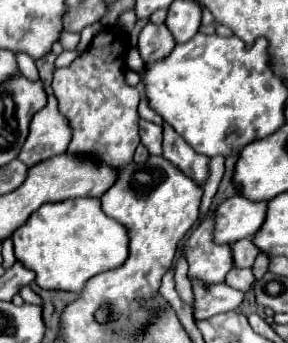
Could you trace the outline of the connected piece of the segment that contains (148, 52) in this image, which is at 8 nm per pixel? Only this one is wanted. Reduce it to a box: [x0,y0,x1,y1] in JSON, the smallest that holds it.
[138,23,176,63]

